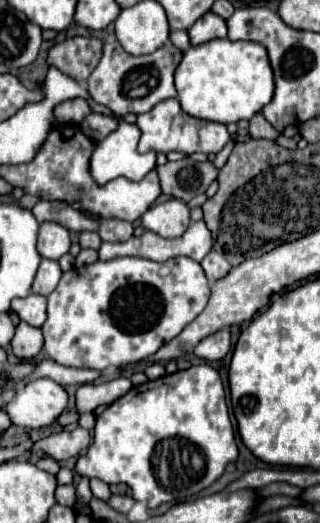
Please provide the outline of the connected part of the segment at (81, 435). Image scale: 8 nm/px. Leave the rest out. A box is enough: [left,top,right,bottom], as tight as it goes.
[27,427,91,461]

